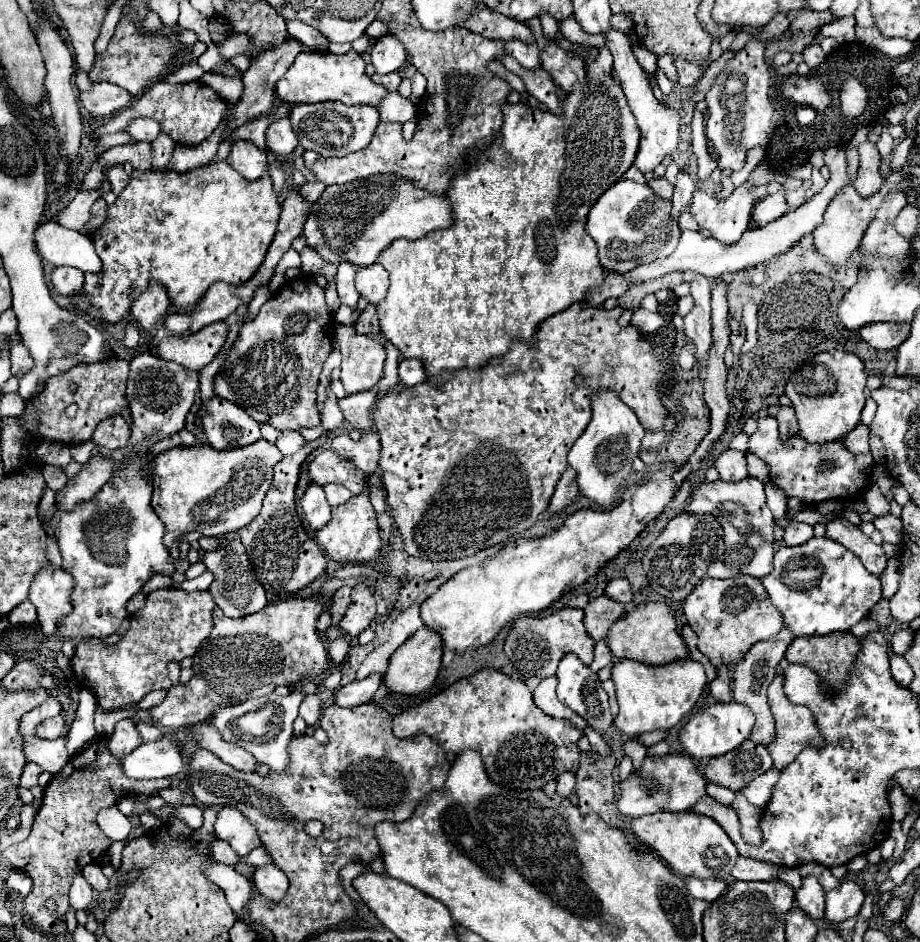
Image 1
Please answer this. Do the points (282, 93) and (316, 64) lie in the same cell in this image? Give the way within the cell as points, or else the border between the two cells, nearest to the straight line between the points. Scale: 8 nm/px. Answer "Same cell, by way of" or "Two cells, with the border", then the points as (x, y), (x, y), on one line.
Same cell, by way of (318, 69)

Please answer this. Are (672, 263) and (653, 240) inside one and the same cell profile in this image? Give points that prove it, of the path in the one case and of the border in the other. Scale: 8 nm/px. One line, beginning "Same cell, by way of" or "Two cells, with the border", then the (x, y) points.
Two cells, with the border (623, 274), (633, 271), (636, 267), (653, 263), (656, 259), (670, 256), (679, 245), (681, 231)

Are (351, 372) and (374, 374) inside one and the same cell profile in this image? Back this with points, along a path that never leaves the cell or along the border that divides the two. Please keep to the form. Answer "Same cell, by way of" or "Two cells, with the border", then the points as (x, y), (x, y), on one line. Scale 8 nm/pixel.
Same cell, by way of (363, 379)

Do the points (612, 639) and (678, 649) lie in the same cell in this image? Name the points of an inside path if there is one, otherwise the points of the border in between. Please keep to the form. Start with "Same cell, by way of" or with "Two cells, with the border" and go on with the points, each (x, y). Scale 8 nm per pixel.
Same cell, by way of (645, 645)

